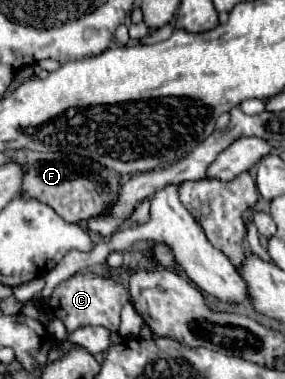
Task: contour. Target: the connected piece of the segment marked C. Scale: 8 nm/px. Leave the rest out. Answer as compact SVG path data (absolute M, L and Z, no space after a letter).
M76 274L70 280L58 284L54 288L52 298L44 304L48 304L46 310L50 316L56 316L66 324L68 332L74 332L82 326L104 326L110 332L118 332L120 310L124 304L128 304L128 292L122 284L110 278L100 278L94 274Z

